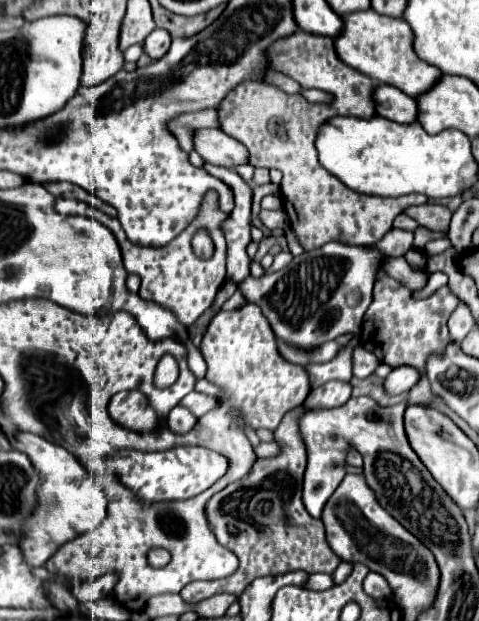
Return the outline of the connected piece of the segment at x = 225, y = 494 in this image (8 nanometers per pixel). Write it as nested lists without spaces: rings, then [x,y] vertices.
[[[302,407],[292,409],[290,413],[286,413],[286,417],[282,419],[282,423],[278,425],[278,429],[274,431],[274,441],[280,445],[280,453],[276,457],[270,459],[258,459],[250,473],[234,483],[230,483],[228,487],[224,487],[220,493],[216,493],[208,505],[206,505],[206,515],[210,525],[214,527],[214,535],[218,539],[220,545],[224,545],[226,549],[230,549],[232,553],[238,555],[240,559],[240,567],[236,569],[236,573],[232,573],[226,579],[218,579],[218,581],[194,581],[188,583],[180,595],[184,601],[188,603],[198,603],[206,597],[212,597],[216,593],[232,593],[232,595],[240,595],[254,579],[258,577],[266,577],[270,575],[280,575],[280,573],[288,573],[288,571],[296,571],[302,569],[306,573],[334,573],[334,569],[340,563],[340,557],[332,553],[332,549],[326,543],[326,535],[324,535],[324,527],[320,519],[314,519],[306,513],[300,495],[302,495],[302,475],[306,469],[306,449],[298,431],[298,419],[304,413]]]

